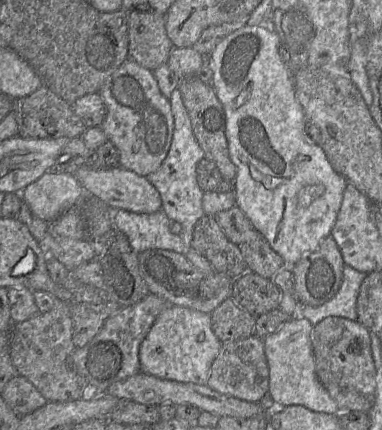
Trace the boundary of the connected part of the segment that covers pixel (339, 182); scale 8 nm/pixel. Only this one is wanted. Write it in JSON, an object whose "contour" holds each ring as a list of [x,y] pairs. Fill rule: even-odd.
{"contour":[[[244,25],[230,33],[218,43],[209,56],[210,67],[213,71],[212,86],[225,111],[225,134],[228,141],[228,150],[230,159],[236,167],[236,177],[234,180],[234,193],[236,197],[235,205],[241,209],[255,230],[267,240],[271,248],[283,258],[286,267],[291,267],[304,255],[315,251],[320,242],[330,236],[348,182],[342,175],[334,170],[321,146],[314,143],[304,130],[306,116],[302,106],[295,96],[292,72],[283,56],[279,35],[274,30],[257,25]]]}

